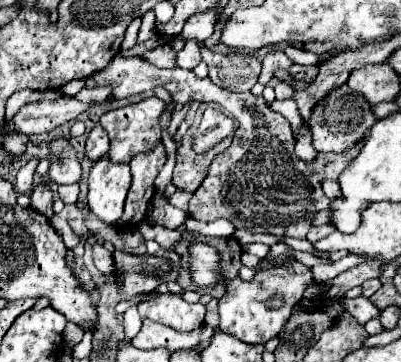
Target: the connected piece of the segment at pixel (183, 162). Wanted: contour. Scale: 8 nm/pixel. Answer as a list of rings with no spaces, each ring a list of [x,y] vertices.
[[[201,103],[192,126],[184,133],[182,143],[180,143],[178,151],[176,151],[176,167],[174,167],[174,179],[172,179],[172,183],[178,189],[190,191],[190,193],[194,193],[200,187],[200,183],[206,179],[208,167],[210,167],[212,159],[216,157],[216,153],[224,151],[232,143],[232,137],[228,137],[228,139],[224,139],[220,145],[216,145],[214,149],[210,149],[204,155],[196,155],[192,151],[194,135],[198,130],[205,110],[206,103]]]

